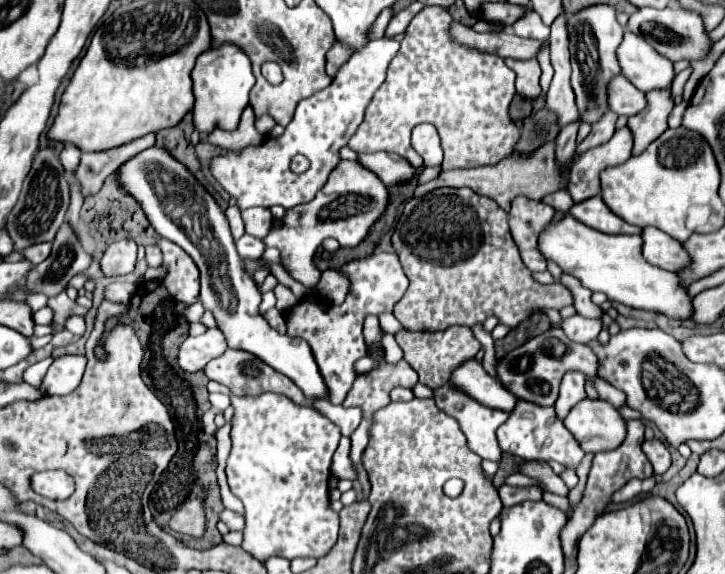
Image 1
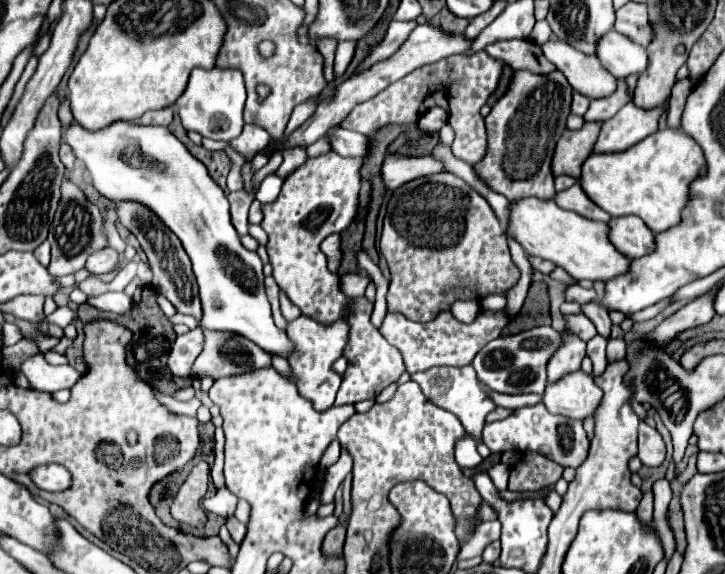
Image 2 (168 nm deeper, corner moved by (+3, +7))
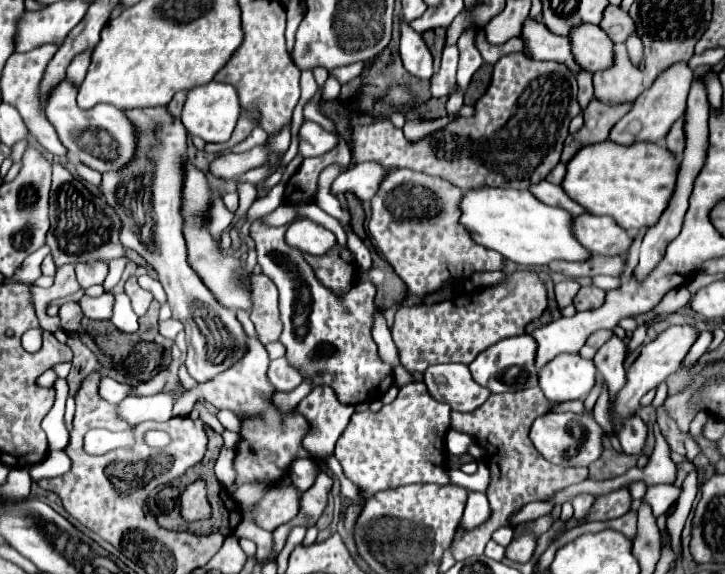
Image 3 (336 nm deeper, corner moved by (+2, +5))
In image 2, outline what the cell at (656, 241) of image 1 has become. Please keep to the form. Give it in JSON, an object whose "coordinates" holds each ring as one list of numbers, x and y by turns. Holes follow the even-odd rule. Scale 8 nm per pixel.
{"coordinates":[[638,216,610,218,608,236,626,258,640,258,654,250,654,232]]}

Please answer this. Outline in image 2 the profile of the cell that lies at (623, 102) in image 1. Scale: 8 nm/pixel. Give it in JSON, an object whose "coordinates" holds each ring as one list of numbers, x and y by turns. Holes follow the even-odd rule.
{"coordinates":[[550,36,548,42,542,44,544,56,566,76,572,88,588,98,604,98,616,90,616,78,606,72,596,56,586,56,576,48,570,48,558,36]]}

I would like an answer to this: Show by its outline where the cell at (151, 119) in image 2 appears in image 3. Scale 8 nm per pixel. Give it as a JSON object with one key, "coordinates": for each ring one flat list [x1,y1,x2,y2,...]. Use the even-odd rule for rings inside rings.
{"coordinates":[[185,92,175,94,175,96,173,96,173,100,167,104,167,112,169,112,173,118,179,118,179,116,181,116,183,102,185,102]]}

